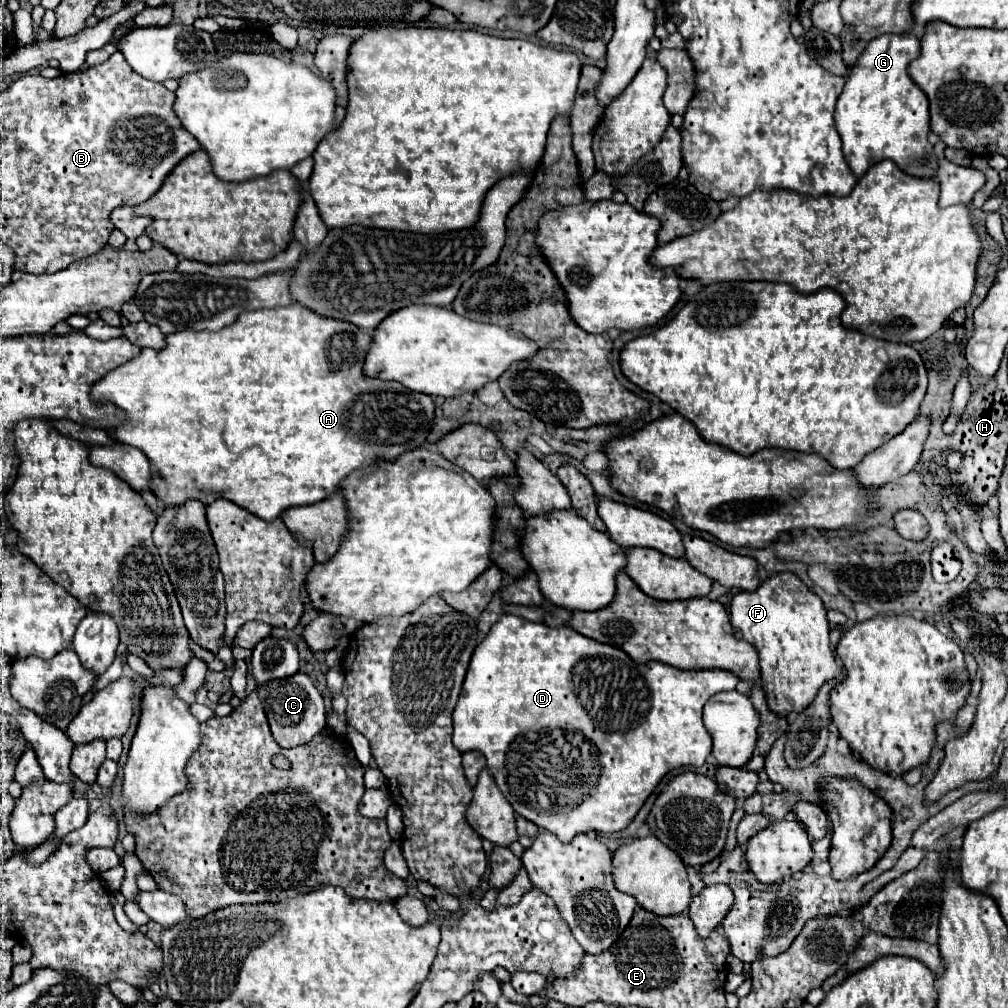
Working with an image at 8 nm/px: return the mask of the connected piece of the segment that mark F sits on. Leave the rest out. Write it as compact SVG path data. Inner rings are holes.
M781 572L765 582L759 584L757 590L753 592L737 592L735 598L731 600L731 626L735 638L747 640L749 644L755 646L759 652L759 664L761 664L761 684L767 692L767 704L773 712L779 712L781 716L787 716L791 712L803 712L813 698L817 696L819 688L833 678L843 678L843 670L837 664L831 642L829 642L829 624L827 624L827 610L821 602L821 598L811 592L797 574L793 572Z

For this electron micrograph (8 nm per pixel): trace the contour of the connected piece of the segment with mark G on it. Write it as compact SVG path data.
M913 32L905 34L883 34L869 42L861 52L857 62L851 66L843 92L837 100L835 126L843 140L843 154L855 176L863 176L867 168L881 160L893 160L903 172L911 176L931 178L937 176L937 158L933 156L933 146L927 142L929 134L929 102L925 92L911 80L907 66L919 56L921 42Z

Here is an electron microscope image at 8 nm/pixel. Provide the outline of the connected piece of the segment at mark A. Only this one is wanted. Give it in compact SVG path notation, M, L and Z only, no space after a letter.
M293 302L289 306L273 308L273 310L243 312L231 326L225 326L217 332L211 332L211 330L173 332L167 336L167 346L163 350L143 348L135 360L129 360L117 370L111 370L109 374L105 374L101 382L93 386L93 396L101 398L103 402L115 402L119 408L127 412L127 422L115 430L109 430L109 434L113 434L117 442L139 448L149 458L151 470L153 470L153 478L151 478L151 484L155 488L153 492L157 498L161 498L163 504L183 504L189 498L201 500L203 504L211 504L217 498L225 498L263 520L275 520L289 508L317 504L329 498L331 494L339 492L341 480L345 480L345 476L349 476L353 470L367 468L371 464L377 464L379 460L393 462L403 452L417 450L427 442L427 436L435 420L433 398L421 392L413 392L399 382L383 382L379 378L367 378L363 374L363 364L371 344L373 344L373 336L363 328L357 328L355 324L349 324L345 320L333 320L333 318L321 316L305 308L303 304Z

